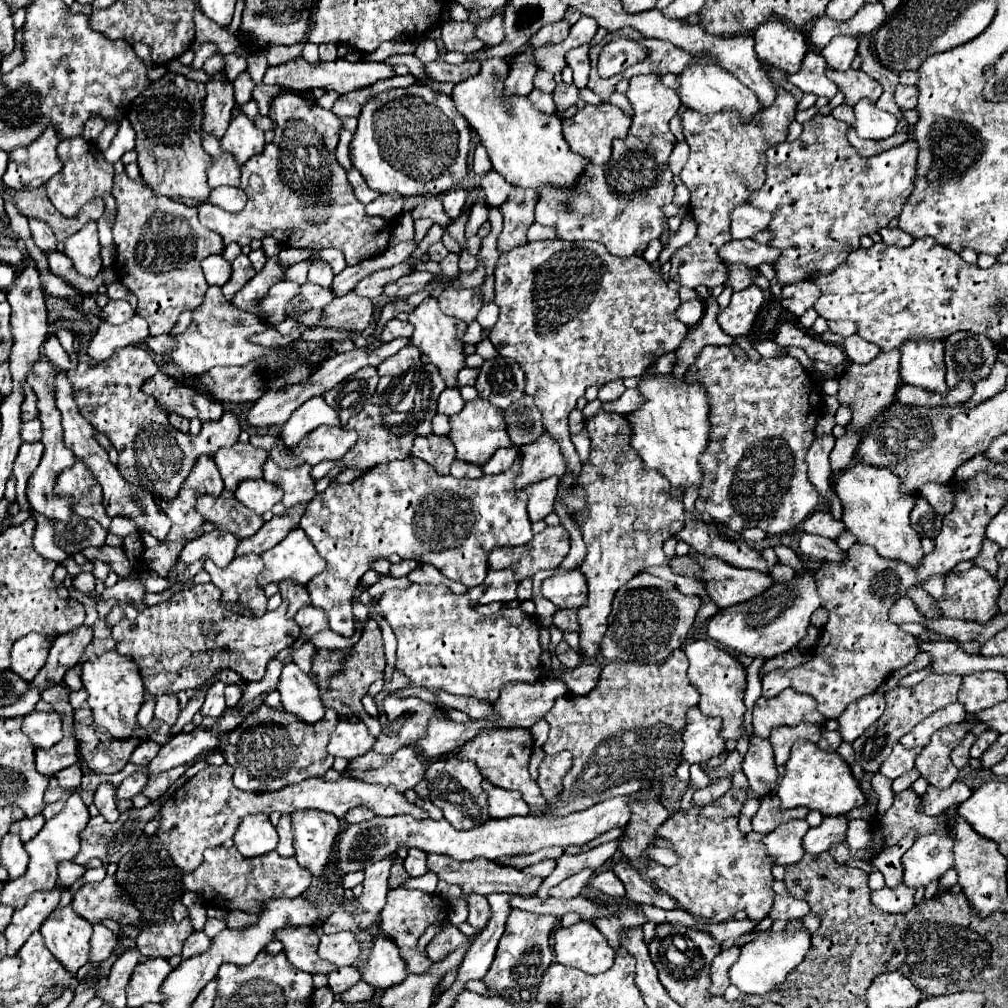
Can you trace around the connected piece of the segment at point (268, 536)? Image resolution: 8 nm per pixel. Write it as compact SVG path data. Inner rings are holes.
M294 507L294 511L286 511L284 517L272 517L268 523L264 523L264 527L258 533L254 533L252 537L240 539L240 543L236 547L236 557L248 555L248 553L262 555L264 551L272 549L292 529L298 527L302 513L304 513L304 507Z

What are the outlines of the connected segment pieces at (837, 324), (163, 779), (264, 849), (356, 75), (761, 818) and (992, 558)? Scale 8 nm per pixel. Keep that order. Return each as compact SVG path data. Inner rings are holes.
M828 321L828 327L832 333L838 333L842 337L850 337L856 333L856 323L852 321Z
M194 759L194 761L186 763L186 765L178 765L178 767L170 769L170 771L158 773L158 775L150 775L150 779L148 779L148 787L146 787L144 795L150 797L150 799L158 799L160 795L164 795L164 793L168 791L168 787L170 787L172 783L176 783L176 781L180 779L180 777L186 773L186 769L192 767L196 761L200 761L200 759Z
M262 813L246 815L234 835L234 847L244 857L266 855L276 849L276 843L278 843L276 827Z
M298 57L298 59L284 63L284 65L268 67L268 71L264 75L264 83L266 85L278 85L278 87L290 89L290 91L300 91L300 93L304 93L306 89L312 89L312 87L322 87L326 91L338 91L340 95L344 95L344 93L350 93L350 91L356 91L356 89L372 87L376 81L390 79L390 77L394 77L394 69L386 63L366 63L366 61L348 63L344 59L336 59L336 61L330 61L330 63L310 65L308 61Z
M768 795L766 799L760 801L760 809L752 819L752 827L754 827L754 831L766 835L790 819L804 819L806 813L808 813L806 807L780 811L780 799L776 795Z
M984 537L984 541L982 541L982 551L974 557L974 565L976 567L982 567L982 569L986 569L990 575L996 575L996 553L1000 551L1000 547L994 543L994 541L990 541L988 537Z

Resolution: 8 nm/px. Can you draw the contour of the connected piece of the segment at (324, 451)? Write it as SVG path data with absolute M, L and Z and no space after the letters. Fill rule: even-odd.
M318 427L306 435L296 447L288 447L280 437L270 449L270 457L278 467L300 467L304 463L318 465L326 459L342 459L354 447L356 435L342 427Z

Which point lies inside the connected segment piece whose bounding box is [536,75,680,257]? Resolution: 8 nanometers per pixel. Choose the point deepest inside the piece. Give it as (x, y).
(619, 204)

